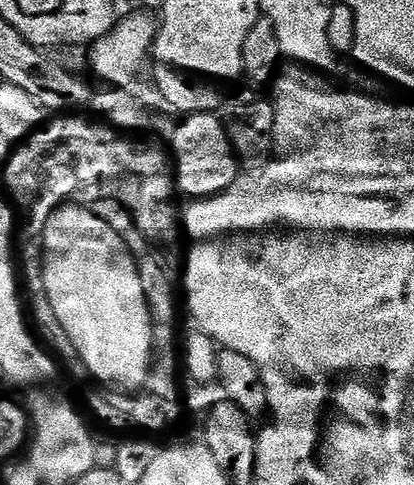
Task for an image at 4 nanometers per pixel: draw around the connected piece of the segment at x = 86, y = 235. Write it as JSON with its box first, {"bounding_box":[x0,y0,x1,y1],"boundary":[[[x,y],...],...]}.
{"bounding_box":[40,205,152,393],"boundary":[[[63,205],[53,211],[50,220],[40,232],[42,248],[42,280],[48,301],[56,309],[56,318],[68,333],[79,359],[99,379],[102,385],[121,389],[127,393],[141,387],[150,372],[152,345],[152,325],[150,310],[144,297],[144,285],[140,285],[138,266],[134,264],[130,250],[122,238],[100,217],[90,212],[86,205]]]}

